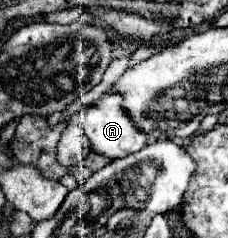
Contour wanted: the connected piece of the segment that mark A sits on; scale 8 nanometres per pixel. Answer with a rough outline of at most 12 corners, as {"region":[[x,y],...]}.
{"region":[[106,92],[84,110],[92,150],[112,160],[138,152],[148,134]]}

